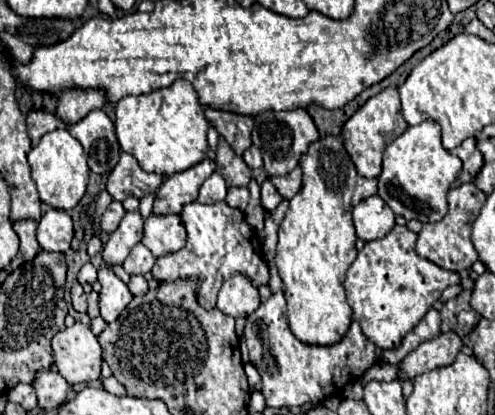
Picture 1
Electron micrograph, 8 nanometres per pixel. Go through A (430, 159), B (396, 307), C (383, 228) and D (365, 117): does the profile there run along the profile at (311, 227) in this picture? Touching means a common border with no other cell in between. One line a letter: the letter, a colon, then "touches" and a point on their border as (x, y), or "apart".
A: touches (377, 186)
B: touches (345, 288)
C: touches (353, 208)
D: touches (353, 162)

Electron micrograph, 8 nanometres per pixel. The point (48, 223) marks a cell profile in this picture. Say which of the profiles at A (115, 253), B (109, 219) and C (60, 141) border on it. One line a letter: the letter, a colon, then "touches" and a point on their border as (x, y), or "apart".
A: apart
B: apart
C: touches (59, 209)

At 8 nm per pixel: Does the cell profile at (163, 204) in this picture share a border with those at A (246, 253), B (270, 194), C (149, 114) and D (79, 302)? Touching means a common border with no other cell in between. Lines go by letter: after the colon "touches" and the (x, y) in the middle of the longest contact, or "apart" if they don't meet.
A: touches (185, 204)
B: apart
C: touches (185, 169)
D: apart

